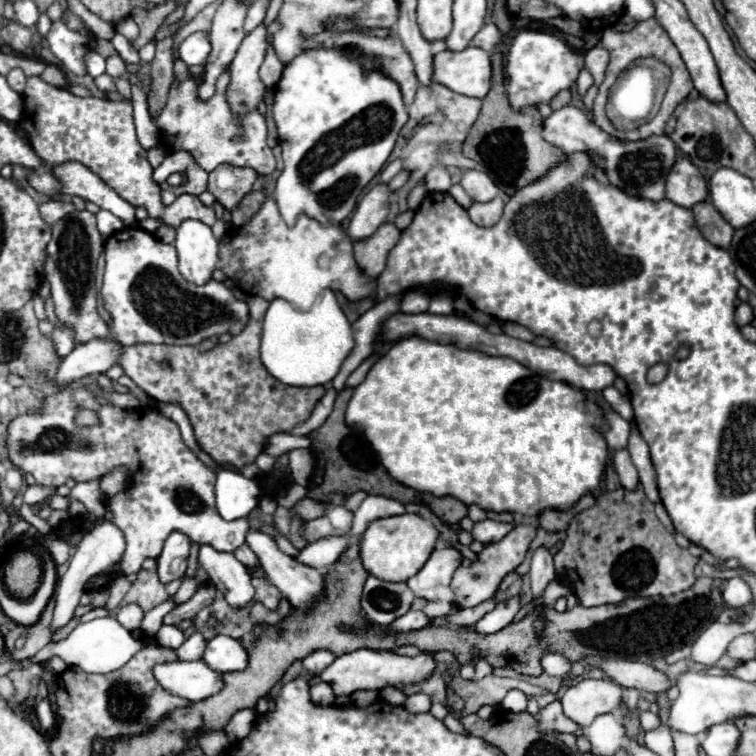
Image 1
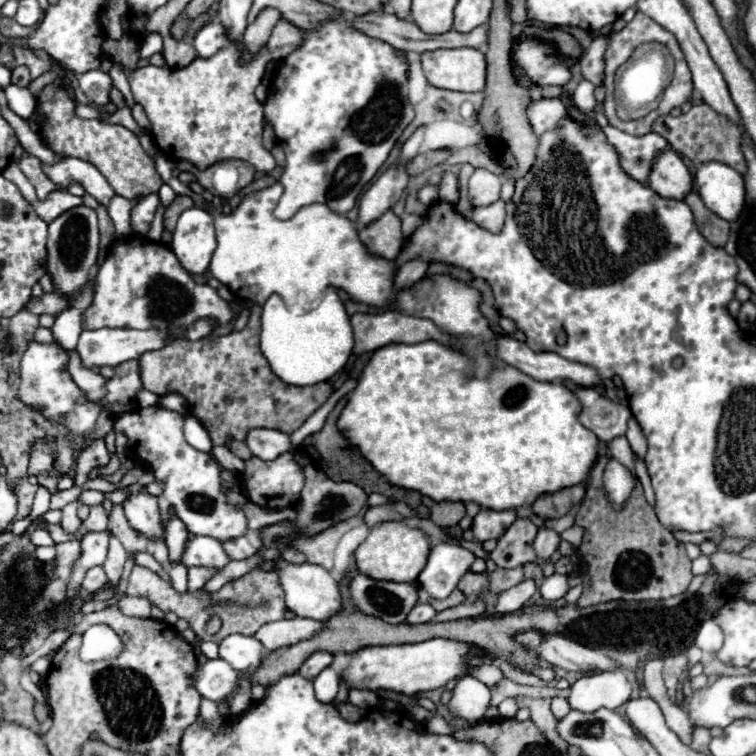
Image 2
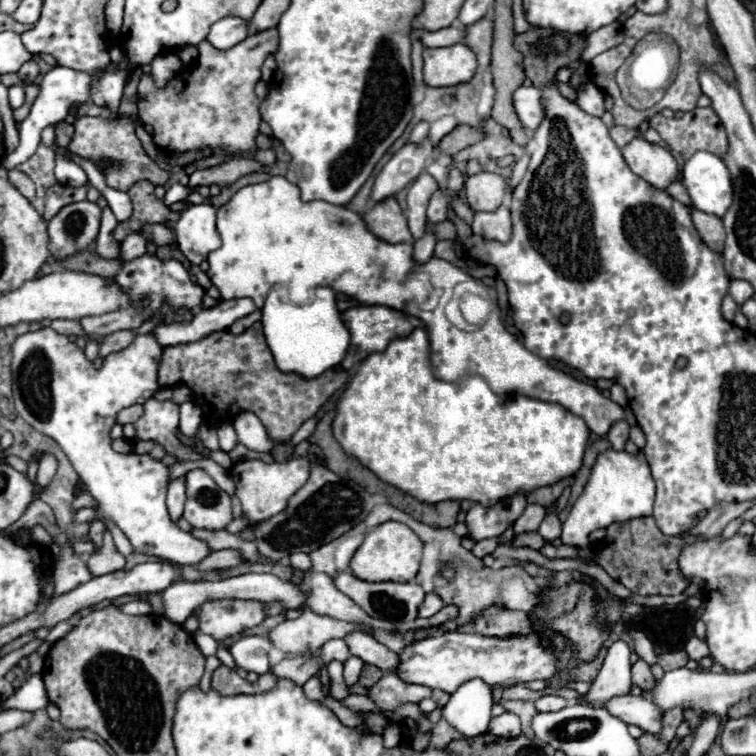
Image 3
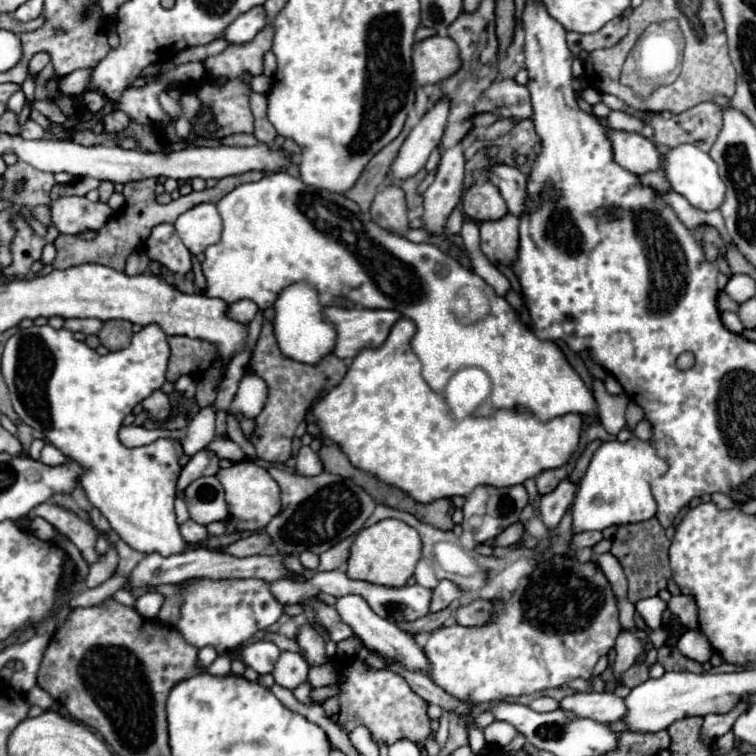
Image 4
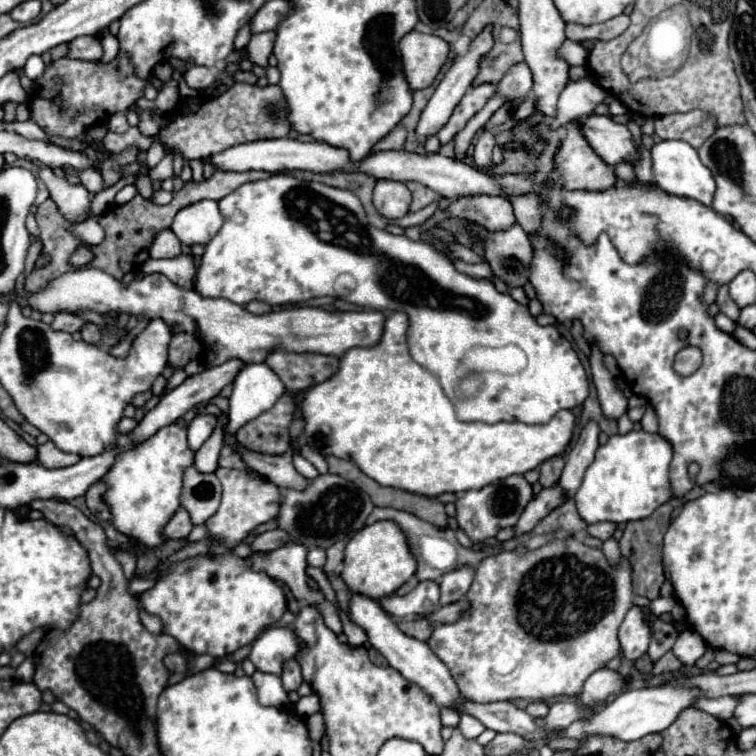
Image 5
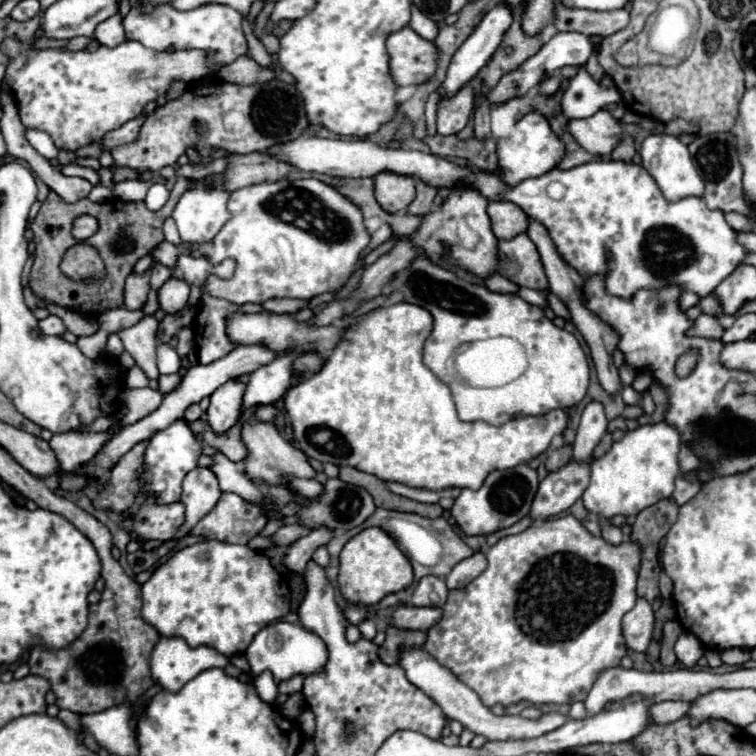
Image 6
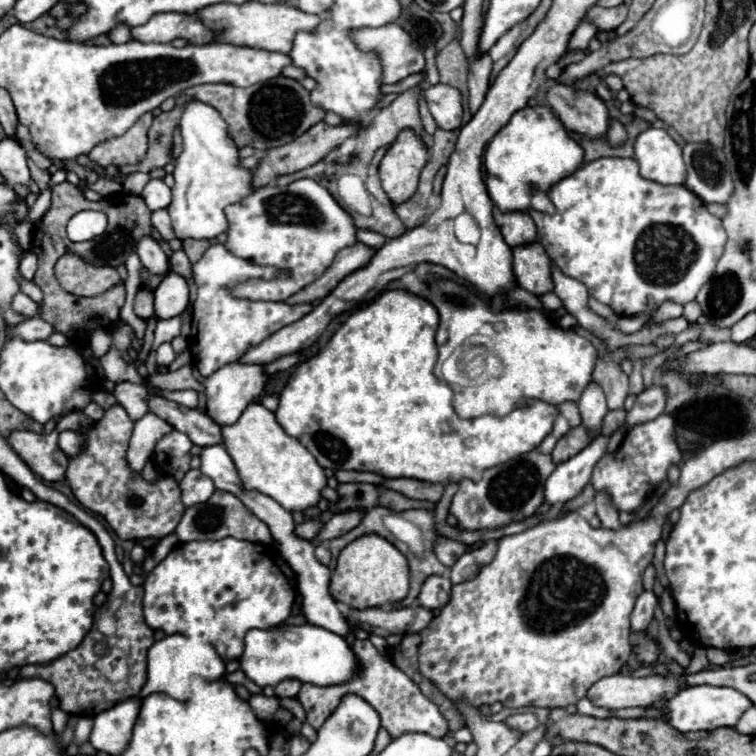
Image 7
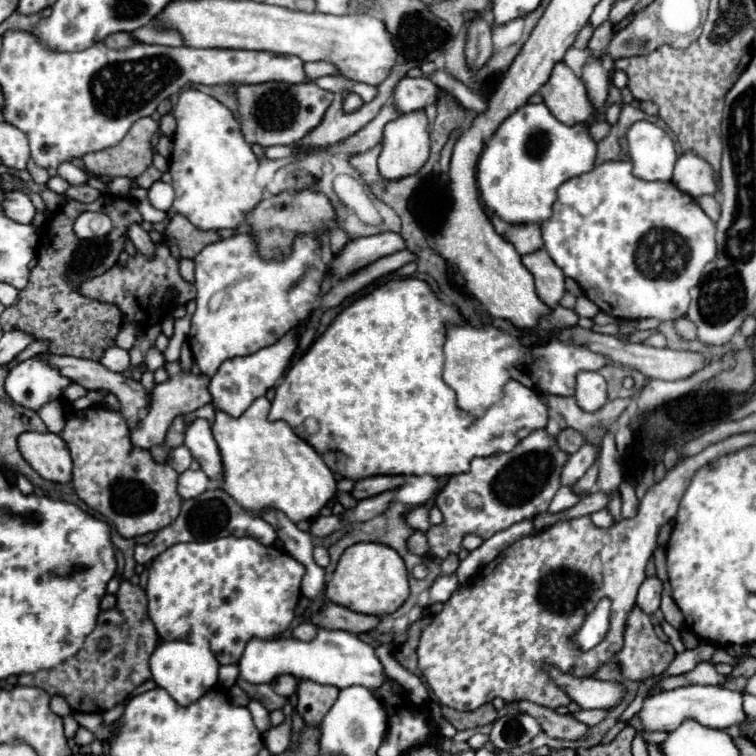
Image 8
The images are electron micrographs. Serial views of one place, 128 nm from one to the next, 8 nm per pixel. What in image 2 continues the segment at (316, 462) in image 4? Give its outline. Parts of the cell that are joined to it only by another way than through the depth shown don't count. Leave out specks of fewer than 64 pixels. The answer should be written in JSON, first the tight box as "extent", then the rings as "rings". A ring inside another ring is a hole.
{"extent":[240,392,340,510],"rings":[[[334,392],[334,394],[324,402],[324,406],[318,408],[318,410],[316,410],[316,412],[314,412],[314,414],[300,426],[294,434],[292,434],[292,444],[294,444],[294,448],[298,448],[306,436],[310,436],[310,434],[322,430],[324,420],[326,420],[328,412],[334,408],[334,404],[338,402],[338,398],[340,398],[340,392]],[[286,452],[270,462],[264,462],[260,458],[252,458],[246,462],[244,474],[240,474],[240,478],[248,490],[250,502],[258,504],[264,510],[280,510],[286,506],[294,506],[300,500],[300,492],[304,486],[304,474],[302,474],[300,466],[294,462],[292,454],[294,452]]]}

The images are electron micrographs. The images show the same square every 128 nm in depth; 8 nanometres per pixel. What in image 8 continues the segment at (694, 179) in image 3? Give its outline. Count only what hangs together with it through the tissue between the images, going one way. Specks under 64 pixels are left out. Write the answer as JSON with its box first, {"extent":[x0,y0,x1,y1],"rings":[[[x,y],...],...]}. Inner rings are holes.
{"extent":[628,122,676,180],"rings":[[[636,122],[628,134],[630,160],[634,164],[634,174],[640,180],[672,180],[676,164],[676,148],[672,138],[652,122]]]}

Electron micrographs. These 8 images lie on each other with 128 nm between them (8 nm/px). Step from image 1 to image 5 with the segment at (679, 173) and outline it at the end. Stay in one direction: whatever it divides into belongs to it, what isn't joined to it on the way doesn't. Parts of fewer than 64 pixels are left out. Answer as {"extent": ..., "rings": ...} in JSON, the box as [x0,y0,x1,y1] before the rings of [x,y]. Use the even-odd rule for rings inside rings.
{"extent":[582,116,640,164],"rings":[[[588,116],[582,120],[582,132],[594,152],[608,164],[620,162],[636,164],[640,160],[640,146],[632,140],[630,130],[624,124],[616,124],[610,116]]]}

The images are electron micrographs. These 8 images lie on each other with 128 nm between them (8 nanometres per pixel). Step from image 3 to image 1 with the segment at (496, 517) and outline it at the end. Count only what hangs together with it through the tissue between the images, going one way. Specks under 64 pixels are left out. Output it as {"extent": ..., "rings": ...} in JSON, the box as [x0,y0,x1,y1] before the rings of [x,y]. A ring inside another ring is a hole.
{"extent":[472,520,516,544],"rings":[[[482,520],[482,522],[474,524],[472,538],[482,544],[492,544],[492,542],[502,540],[514,526],[516,526],[516,522],[504,524],[504,522],[496,522],[496,520]]]}

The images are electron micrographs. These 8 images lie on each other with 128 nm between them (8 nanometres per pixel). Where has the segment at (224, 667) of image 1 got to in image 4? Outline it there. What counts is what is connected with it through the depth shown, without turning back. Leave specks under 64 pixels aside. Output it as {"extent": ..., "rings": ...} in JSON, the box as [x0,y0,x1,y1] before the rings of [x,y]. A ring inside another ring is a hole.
{"extent":[240,640,280,674],"rings":[[[258,640],[258,642],[250,642],[244,644],[240,648],[240,660],[254,668],[258,674],[268,674],[274,668],[274,662],[280,656],[280,648],[270,642],[270,640]]]}

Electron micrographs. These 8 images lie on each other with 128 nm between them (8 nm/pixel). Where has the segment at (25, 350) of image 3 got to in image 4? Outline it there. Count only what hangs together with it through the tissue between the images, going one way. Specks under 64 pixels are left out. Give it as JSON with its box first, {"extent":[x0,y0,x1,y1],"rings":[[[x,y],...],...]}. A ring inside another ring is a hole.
{"extent":[2,324,188,554],"rings":[[[150,324],[134,334],[128,348],[118,352],[108,352],[100,356],[96,350],[78,342],[70,330],[54,330],[52,326],[30,326],[16,332],[4,346],[2,354],[2,376],[8,384],[12,406],[20,420],[34,430],[40,430],[50,444],[54,444],[66,458],[84,468],[80,484],[86,490],[88,500],[106,516],[112,530],[132,548],[144,554],[178,554],[188,550],[188,542],[182,538],[174,516],[176,500],[176,476],[180,474],[178,458],[182,454],[182,444],[174,440],[156,440],[142,448],[126,448],[118,440],[118,430],[122,426],[122,414],[130,414],[132,408],[148,398],[152,392],[160,390],[166,382],[166,364],[170,348],[168,336],[160,326]]]}

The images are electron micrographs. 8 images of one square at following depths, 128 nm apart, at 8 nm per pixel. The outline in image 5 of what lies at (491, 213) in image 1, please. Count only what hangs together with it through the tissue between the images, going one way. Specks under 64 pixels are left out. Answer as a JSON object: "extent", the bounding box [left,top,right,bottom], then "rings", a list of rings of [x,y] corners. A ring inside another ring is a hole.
{"extent":[484,222,532,288],"rings":[[[518,222],[508,230],[490,232],[484,238],[484,256],[492,272],[506,282],[508,288],[524,286],[528,282],[532,244]]]}

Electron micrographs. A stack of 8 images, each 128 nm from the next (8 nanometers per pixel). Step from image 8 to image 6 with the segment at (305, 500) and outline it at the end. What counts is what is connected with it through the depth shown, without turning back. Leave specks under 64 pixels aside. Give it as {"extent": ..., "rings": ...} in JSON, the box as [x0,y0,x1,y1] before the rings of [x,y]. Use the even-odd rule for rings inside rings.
{"extent":[242,418,316,484],"rings":[[[250,418],[242,426],[242,438],[248,448],[248,456],[244,460],[246,474],[256,484],[284,484],[286,476],[300,476],[300,478],[314,478],[316,472],[308,464],[306,454],[298,448],[294,448],[290,442],[284,440],[284,436],[272,426],[272,424],[260,424],[258,420]]]}

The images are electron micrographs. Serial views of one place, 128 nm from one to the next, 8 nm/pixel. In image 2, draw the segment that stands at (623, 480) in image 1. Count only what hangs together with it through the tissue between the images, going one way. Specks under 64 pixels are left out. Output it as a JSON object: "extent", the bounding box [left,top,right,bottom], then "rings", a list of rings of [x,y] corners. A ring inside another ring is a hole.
{"extent":[608,436,636,474],"rings":[[[624,436],[612,440],[612,444],[608,444],[608,450],[610,450],[610,454],[612,454],[614,460],[618,460],[618,462],[620,462],[622,466],[626,466],[632,474],[636,474],[636,470],[634,470],[634,454],[632,454],[630,444],[628,444],[628,440],[626,440]]]}

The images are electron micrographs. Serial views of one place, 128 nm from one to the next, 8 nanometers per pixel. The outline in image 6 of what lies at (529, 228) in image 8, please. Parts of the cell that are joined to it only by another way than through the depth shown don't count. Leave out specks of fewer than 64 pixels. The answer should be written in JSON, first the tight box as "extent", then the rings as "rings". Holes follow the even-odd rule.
{"extent":[488,202,528,240],"rings":[[[490,202],[488,216],[492,222],[492,232],[496,238],[508,240],[508,236],[516,236],[516,232],[524,232],[528,226],[526,214],[512,202]]]}

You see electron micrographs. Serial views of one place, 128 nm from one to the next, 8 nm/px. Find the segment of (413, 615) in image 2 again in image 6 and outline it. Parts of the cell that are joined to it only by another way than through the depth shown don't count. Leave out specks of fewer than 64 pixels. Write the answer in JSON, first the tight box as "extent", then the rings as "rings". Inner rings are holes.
{"extent":[446,552,486,590],"rings":[[[478,552],[462,562],[458,562],[452,572],[446,576],[446,584],[450,590],[456,590],[456,588],[464,588],[468,586],[480,572],[484,572],[486,568],[486,560],[484,560],[484,554]]]}

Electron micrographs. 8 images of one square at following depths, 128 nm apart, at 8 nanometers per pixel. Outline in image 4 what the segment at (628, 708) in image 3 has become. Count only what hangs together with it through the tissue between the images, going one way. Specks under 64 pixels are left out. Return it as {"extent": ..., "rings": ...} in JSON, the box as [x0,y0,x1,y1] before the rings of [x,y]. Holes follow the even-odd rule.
{"extent":[560,692,628,722],"rings":[[[576,692],[560,702],[560,708],[568,712],[568,716],[592,718],[600,722],[616,722],[622,720],[628,712],[624,698],[614,692]]]}

